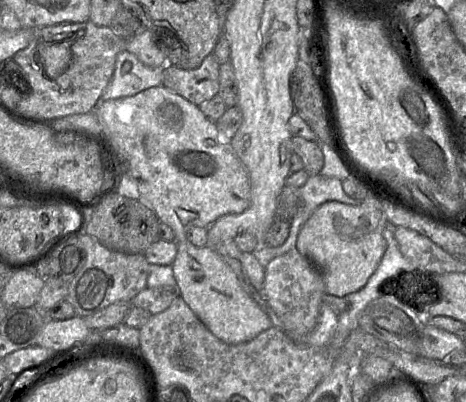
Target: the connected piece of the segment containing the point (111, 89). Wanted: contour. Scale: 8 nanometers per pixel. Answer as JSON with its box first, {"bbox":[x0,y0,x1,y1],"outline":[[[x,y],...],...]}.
{"bbox":[101,49,163,101],"outline":[[[124,49],[118,53],[113,76],[101,95],[101,101],[130,97],[151,88],[163,86],[162,68],[143,64]]]}

